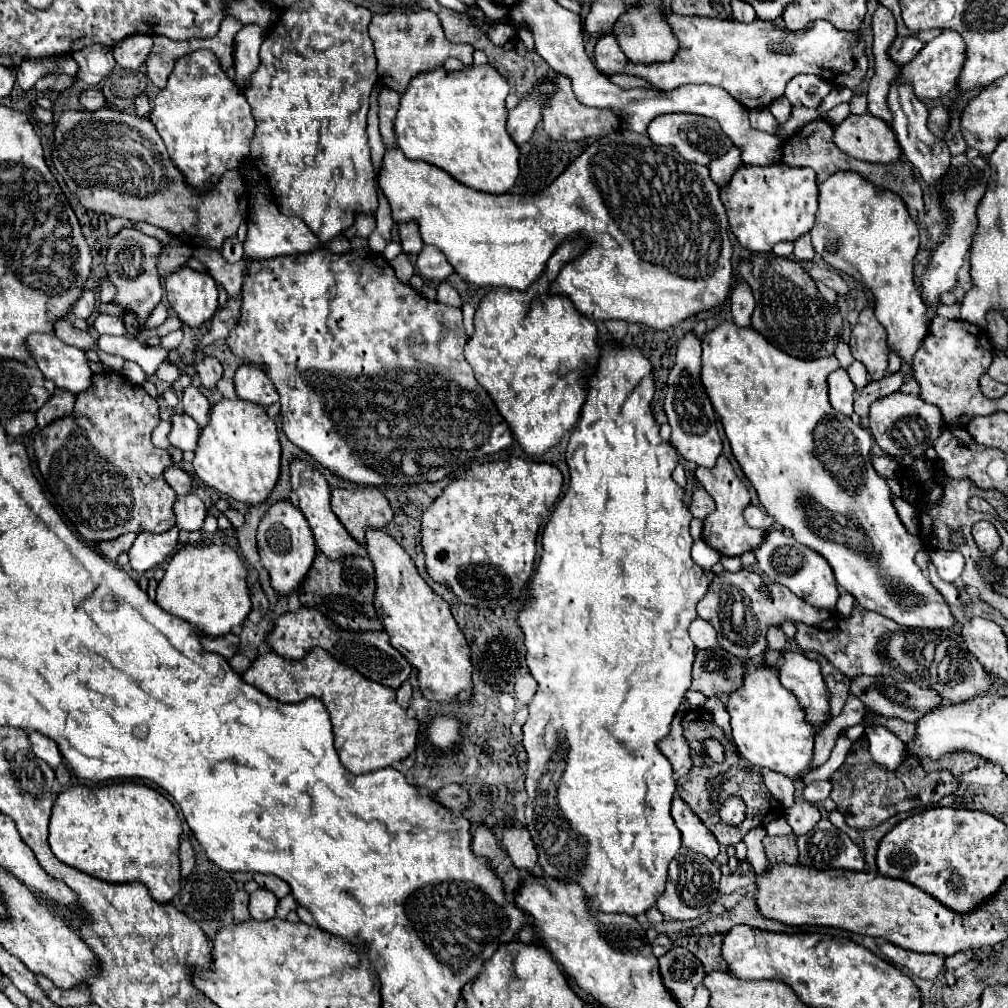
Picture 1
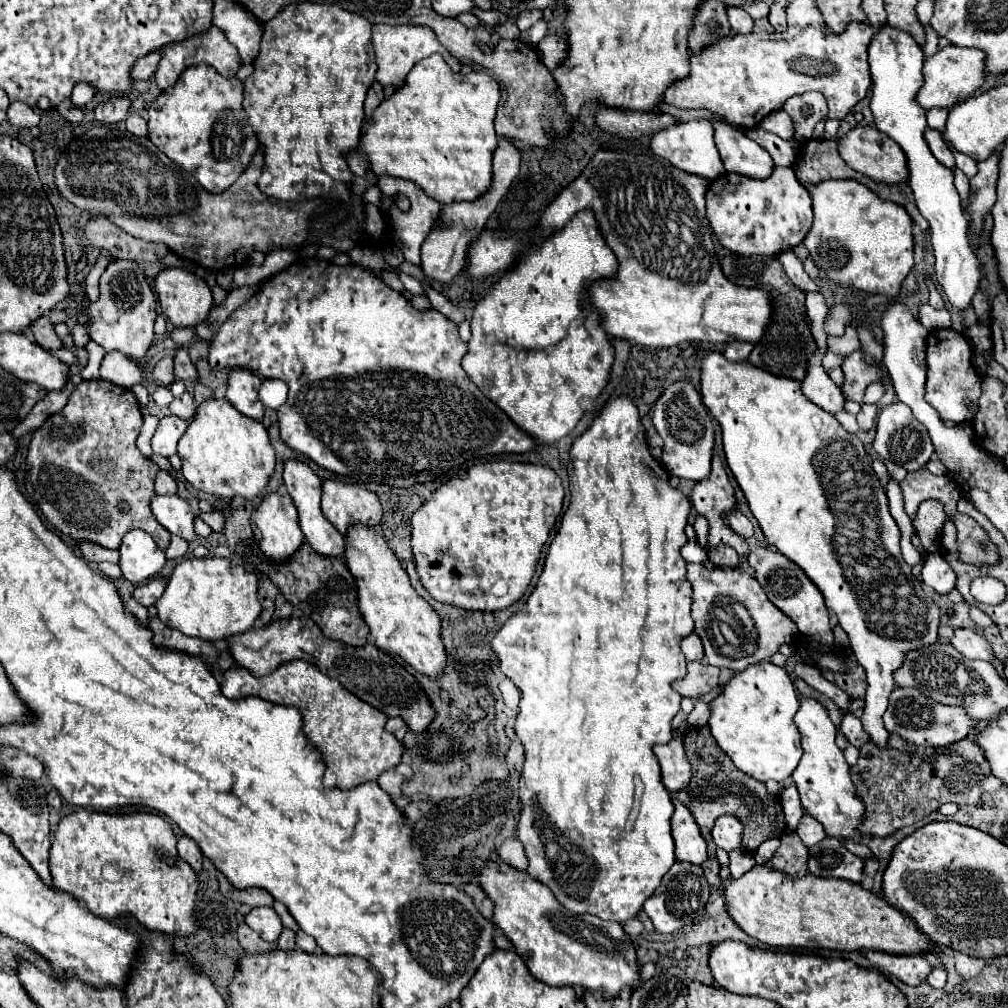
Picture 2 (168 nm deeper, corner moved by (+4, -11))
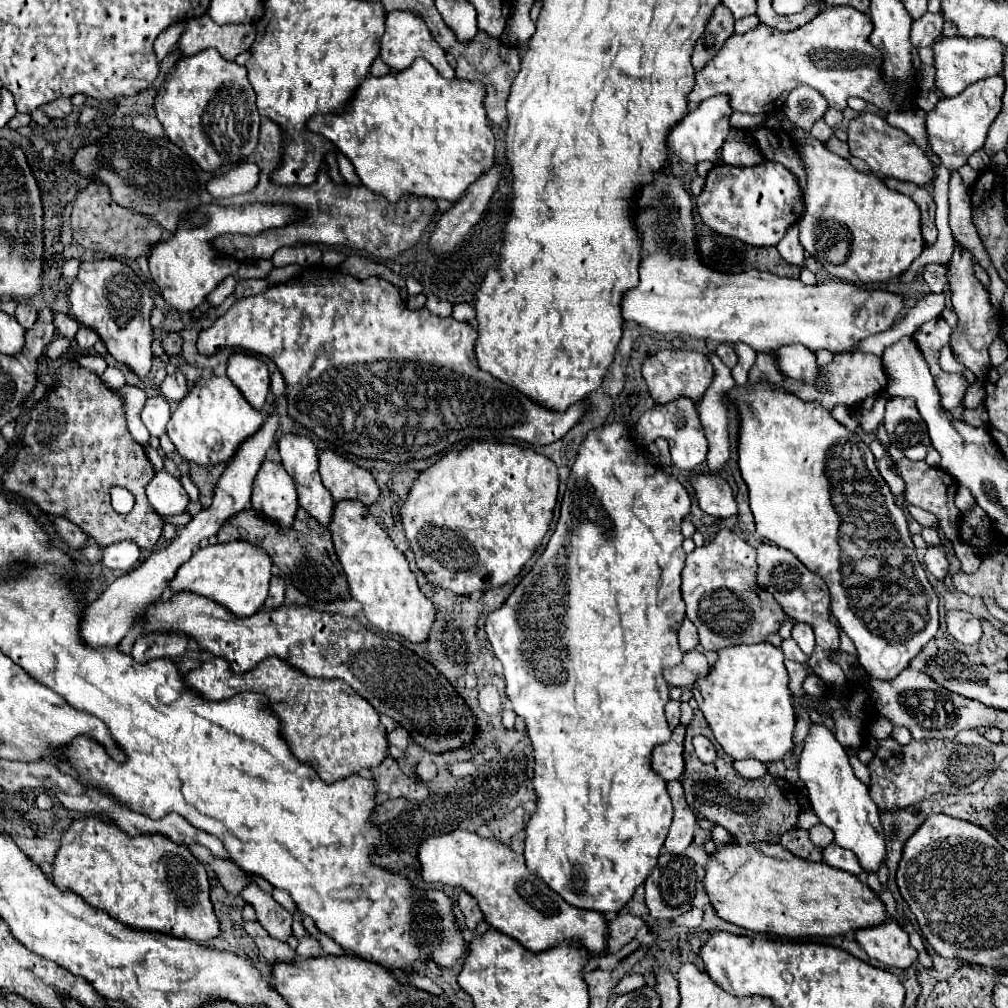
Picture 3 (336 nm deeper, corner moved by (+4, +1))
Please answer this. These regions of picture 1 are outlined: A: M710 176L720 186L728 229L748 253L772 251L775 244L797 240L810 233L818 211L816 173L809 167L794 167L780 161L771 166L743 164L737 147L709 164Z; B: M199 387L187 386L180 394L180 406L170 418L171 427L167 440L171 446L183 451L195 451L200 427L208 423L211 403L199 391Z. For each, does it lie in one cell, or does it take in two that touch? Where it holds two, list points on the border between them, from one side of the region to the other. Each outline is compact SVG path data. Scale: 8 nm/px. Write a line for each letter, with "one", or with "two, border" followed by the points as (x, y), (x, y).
A: two, border (742, 163), (734, 170), (726, 184), (720, 187)
B: two, border (178, 409), (184, 411), (200, 426)

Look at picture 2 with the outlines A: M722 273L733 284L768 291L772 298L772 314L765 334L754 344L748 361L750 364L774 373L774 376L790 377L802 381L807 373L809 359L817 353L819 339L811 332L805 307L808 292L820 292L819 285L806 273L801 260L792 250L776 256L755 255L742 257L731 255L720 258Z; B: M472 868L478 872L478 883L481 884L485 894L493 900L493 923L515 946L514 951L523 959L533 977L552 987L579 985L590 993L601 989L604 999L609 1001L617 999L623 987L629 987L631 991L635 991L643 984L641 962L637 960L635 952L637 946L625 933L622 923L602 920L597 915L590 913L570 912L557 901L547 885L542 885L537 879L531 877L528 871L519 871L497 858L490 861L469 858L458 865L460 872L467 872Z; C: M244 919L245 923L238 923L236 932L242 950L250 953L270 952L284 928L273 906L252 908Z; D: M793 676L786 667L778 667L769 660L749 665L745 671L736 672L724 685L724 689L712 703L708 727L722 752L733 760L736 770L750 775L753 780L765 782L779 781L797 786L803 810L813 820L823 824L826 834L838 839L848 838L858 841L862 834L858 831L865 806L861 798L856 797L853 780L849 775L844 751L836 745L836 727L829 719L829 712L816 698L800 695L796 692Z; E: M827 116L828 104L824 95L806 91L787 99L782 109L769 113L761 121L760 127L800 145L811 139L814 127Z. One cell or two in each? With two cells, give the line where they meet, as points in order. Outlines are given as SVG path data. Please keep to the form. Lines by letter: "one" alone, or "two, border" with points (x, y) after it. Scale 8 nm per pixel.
A: two, border (777, 257), (788, 278), (800, 290), (806, 293)
B: one
C: two, border (246, 921), (262, 938), (274, 945)
D: two, border (798, 694), (792, 720), (799, 734), (802, 753), (792, 770), (790, 780)
E: two, border (782, 107), (792, 121), (794, 139)

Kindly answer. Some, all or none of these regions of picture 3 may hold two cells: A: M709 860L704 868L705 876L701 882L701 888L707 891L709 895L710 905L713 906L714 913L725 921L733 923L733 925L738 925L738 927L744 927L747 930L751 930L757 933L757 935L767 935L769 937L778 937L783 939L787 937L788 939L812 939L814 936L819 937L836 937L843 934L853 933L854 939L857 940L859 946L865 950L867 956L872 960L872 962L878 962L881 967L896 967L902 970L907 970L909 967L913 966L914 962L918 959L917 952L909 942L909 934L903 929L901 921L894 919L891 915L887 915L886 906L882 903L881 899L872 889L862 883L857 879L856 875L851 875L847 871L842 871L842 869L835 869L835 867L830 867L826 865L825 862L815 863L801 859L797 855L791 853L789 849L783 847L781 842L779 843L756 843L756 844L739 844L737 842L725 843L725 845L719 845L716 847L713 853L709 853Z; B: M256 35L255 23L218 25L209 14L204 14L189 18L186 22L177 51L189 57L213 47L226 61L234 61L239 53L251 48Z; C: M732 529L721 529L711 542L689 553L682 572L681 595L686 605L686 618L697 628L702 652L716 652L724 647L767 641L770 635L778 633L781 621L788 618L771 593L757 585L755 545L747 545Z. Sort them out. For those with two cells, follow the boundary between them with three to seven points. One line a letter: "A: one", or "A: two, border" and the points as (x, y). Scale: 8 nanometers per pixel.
A: two, border (887, 915), (878, 924), (864, 926), (852, 932)
B: one
C: one

